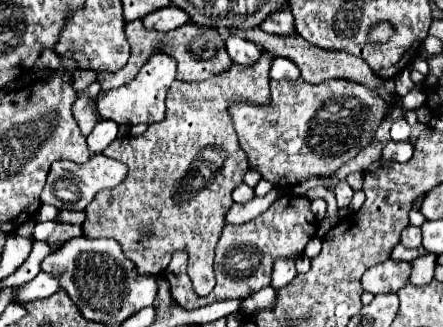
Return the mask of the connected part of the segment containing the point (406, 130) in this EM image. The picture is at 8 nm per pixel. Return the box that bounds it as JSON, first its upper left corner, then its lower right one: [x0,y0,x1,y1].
[390,119,410,141]

